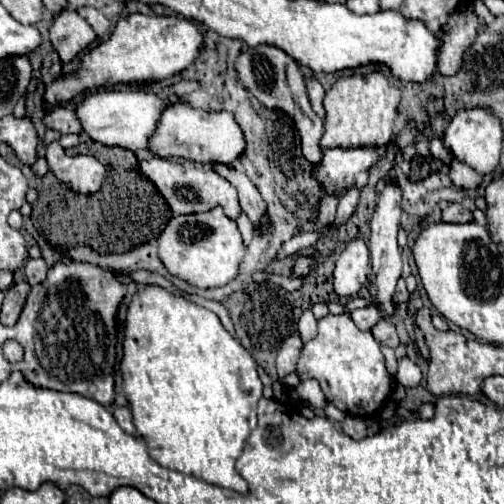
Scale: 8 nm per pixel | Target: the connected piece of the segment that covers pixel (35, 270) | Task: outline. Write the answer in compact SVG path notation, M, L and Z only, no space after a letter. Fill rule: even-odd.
M29 258L27 264L25 264L25 274L27 274L27 282L33 286L33 284L41 284L45 280L45 274L47 274L47 264L43 258Z

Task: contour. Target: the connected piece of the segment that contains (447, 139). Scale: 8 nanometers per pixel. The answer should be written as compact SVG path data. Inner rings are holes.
M471 108L471 110L459 110L443 136L443 142L451 148L457 160L465 162L471 166L475 172L481 176L491 174L497 164L499 164L499 154L501 154L501 144L503 144L503 128L501 128L501 118L491 110L491 108Z

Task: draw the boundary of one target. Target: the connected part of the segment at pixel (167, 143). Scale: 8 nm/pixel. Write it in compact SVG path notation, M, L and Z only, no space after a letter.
M177 102L171 110L163 112L159 122L159 130L155 138L151 138L149 150L159 158L169 158L171 154L179 154L191 158L193 162L227 162L231 164L243 152L245 140L243 132L239 130L235 118L229 112L207 112L195 110L189 104Z

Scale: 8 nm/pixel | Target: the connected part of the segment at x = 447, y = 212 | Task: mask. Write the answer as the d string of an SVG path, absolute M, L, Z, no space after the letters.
M449 204L445 210L443 210L443 222L471 222L473 216L467 208L463 208L461 204Z

